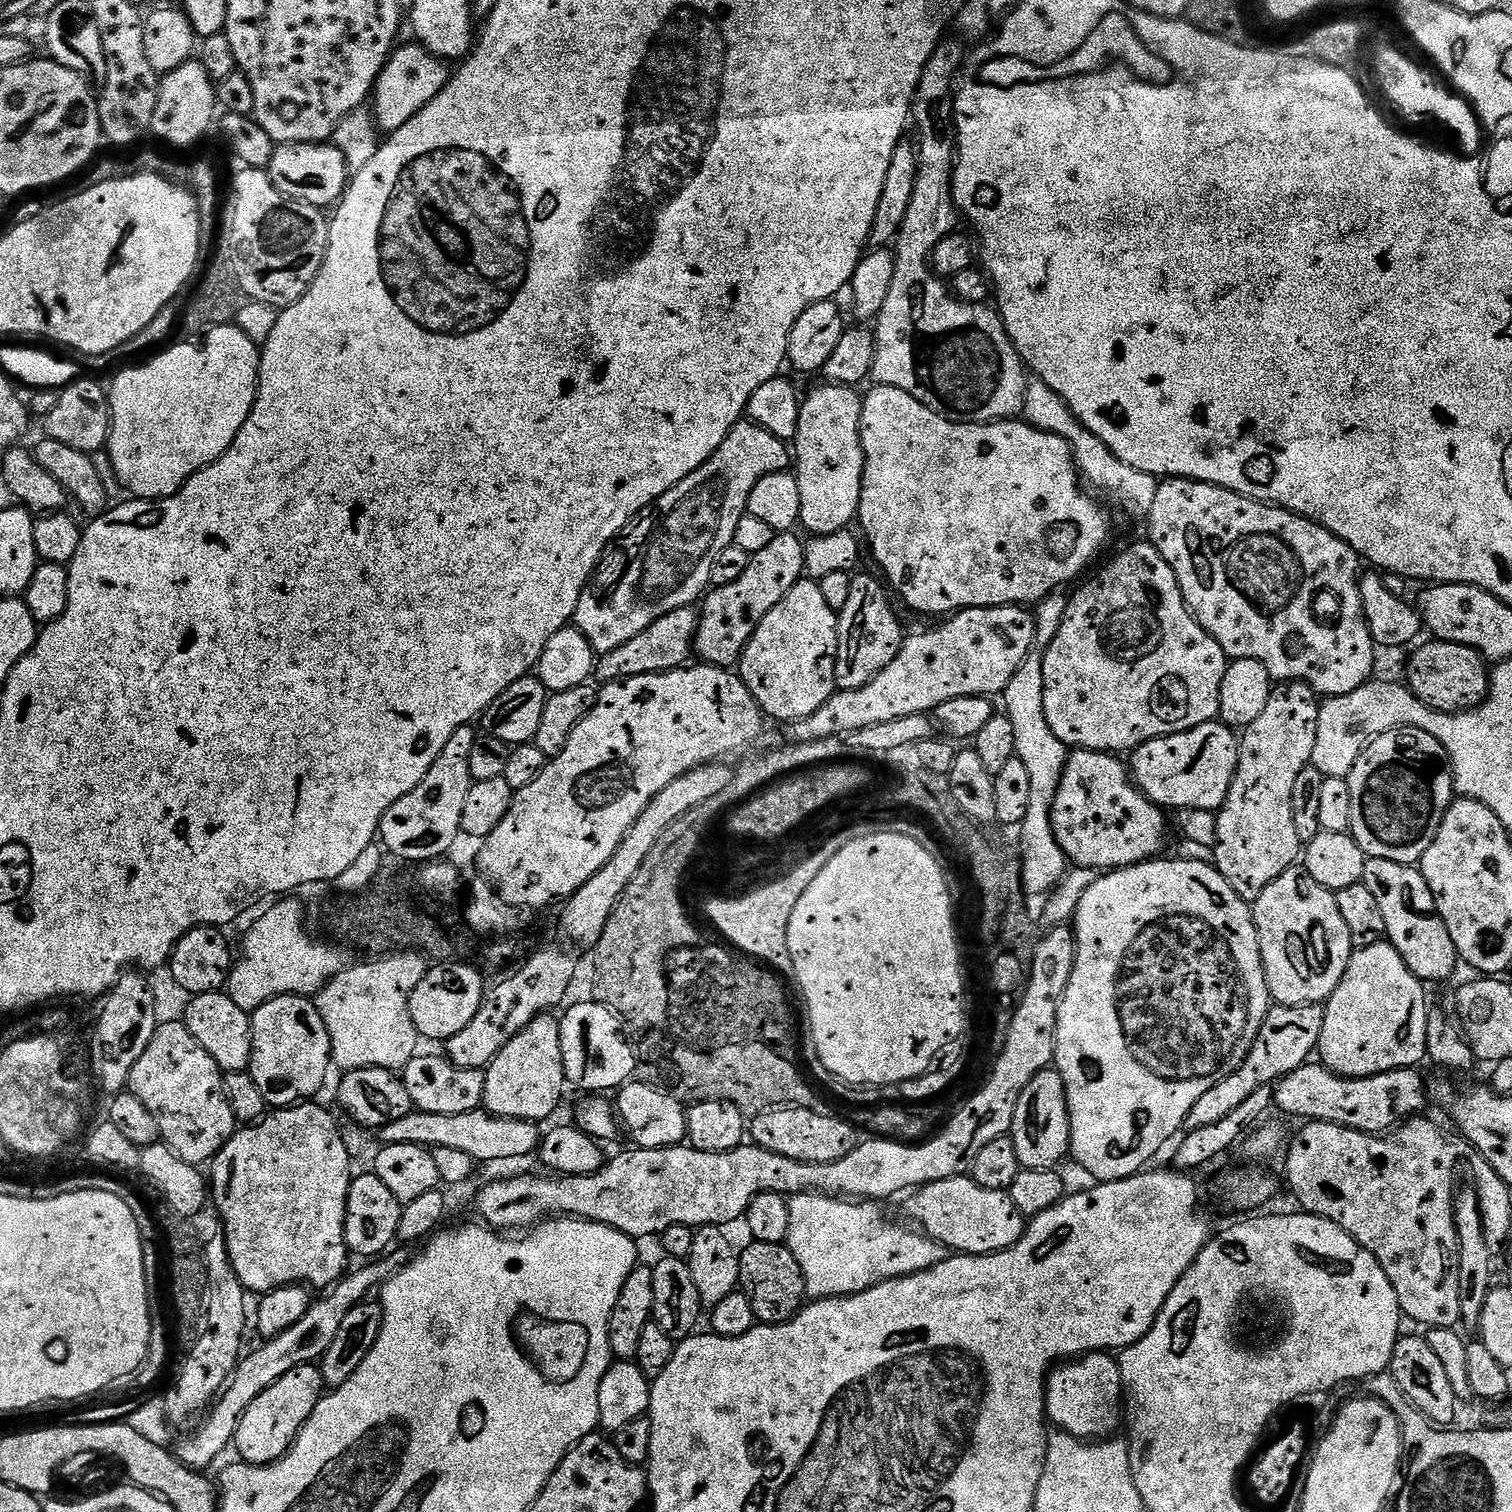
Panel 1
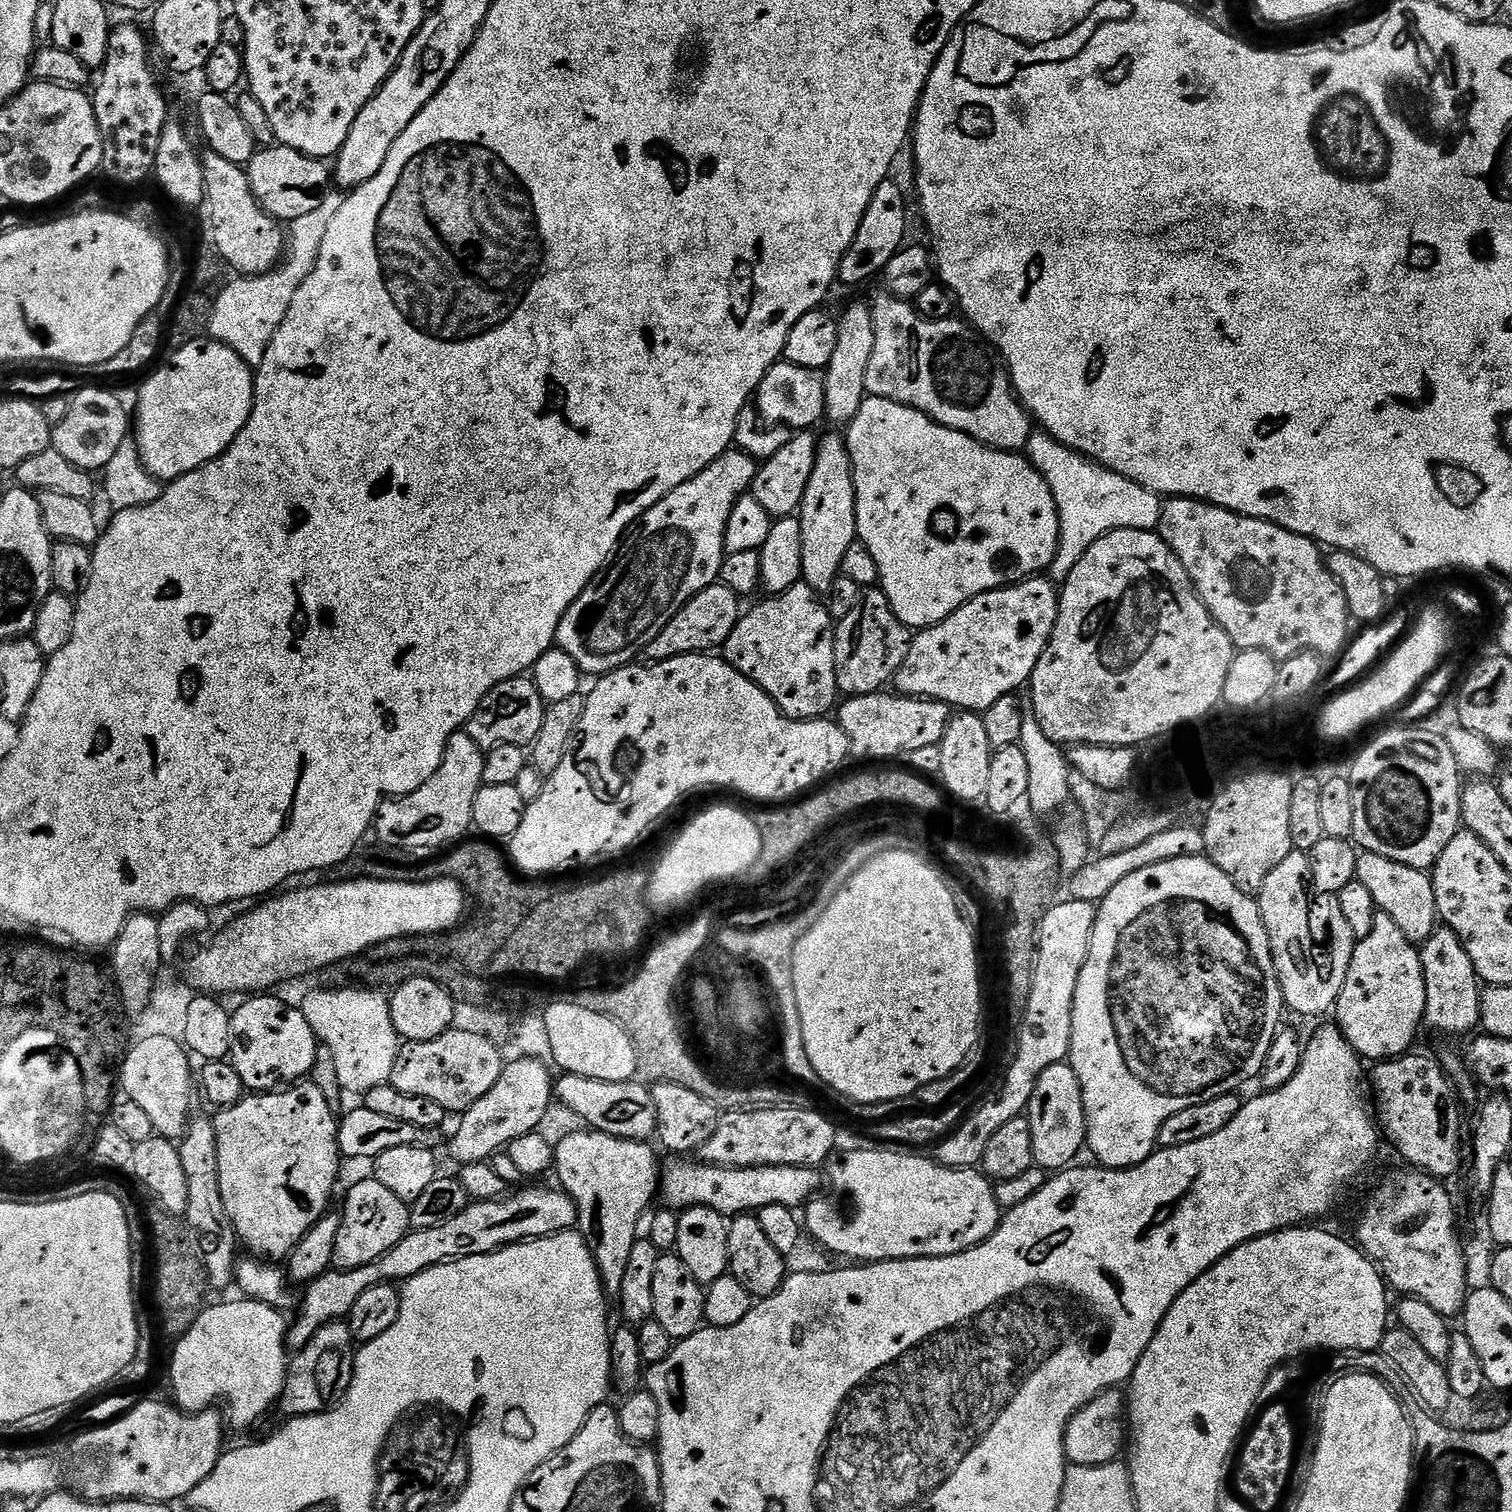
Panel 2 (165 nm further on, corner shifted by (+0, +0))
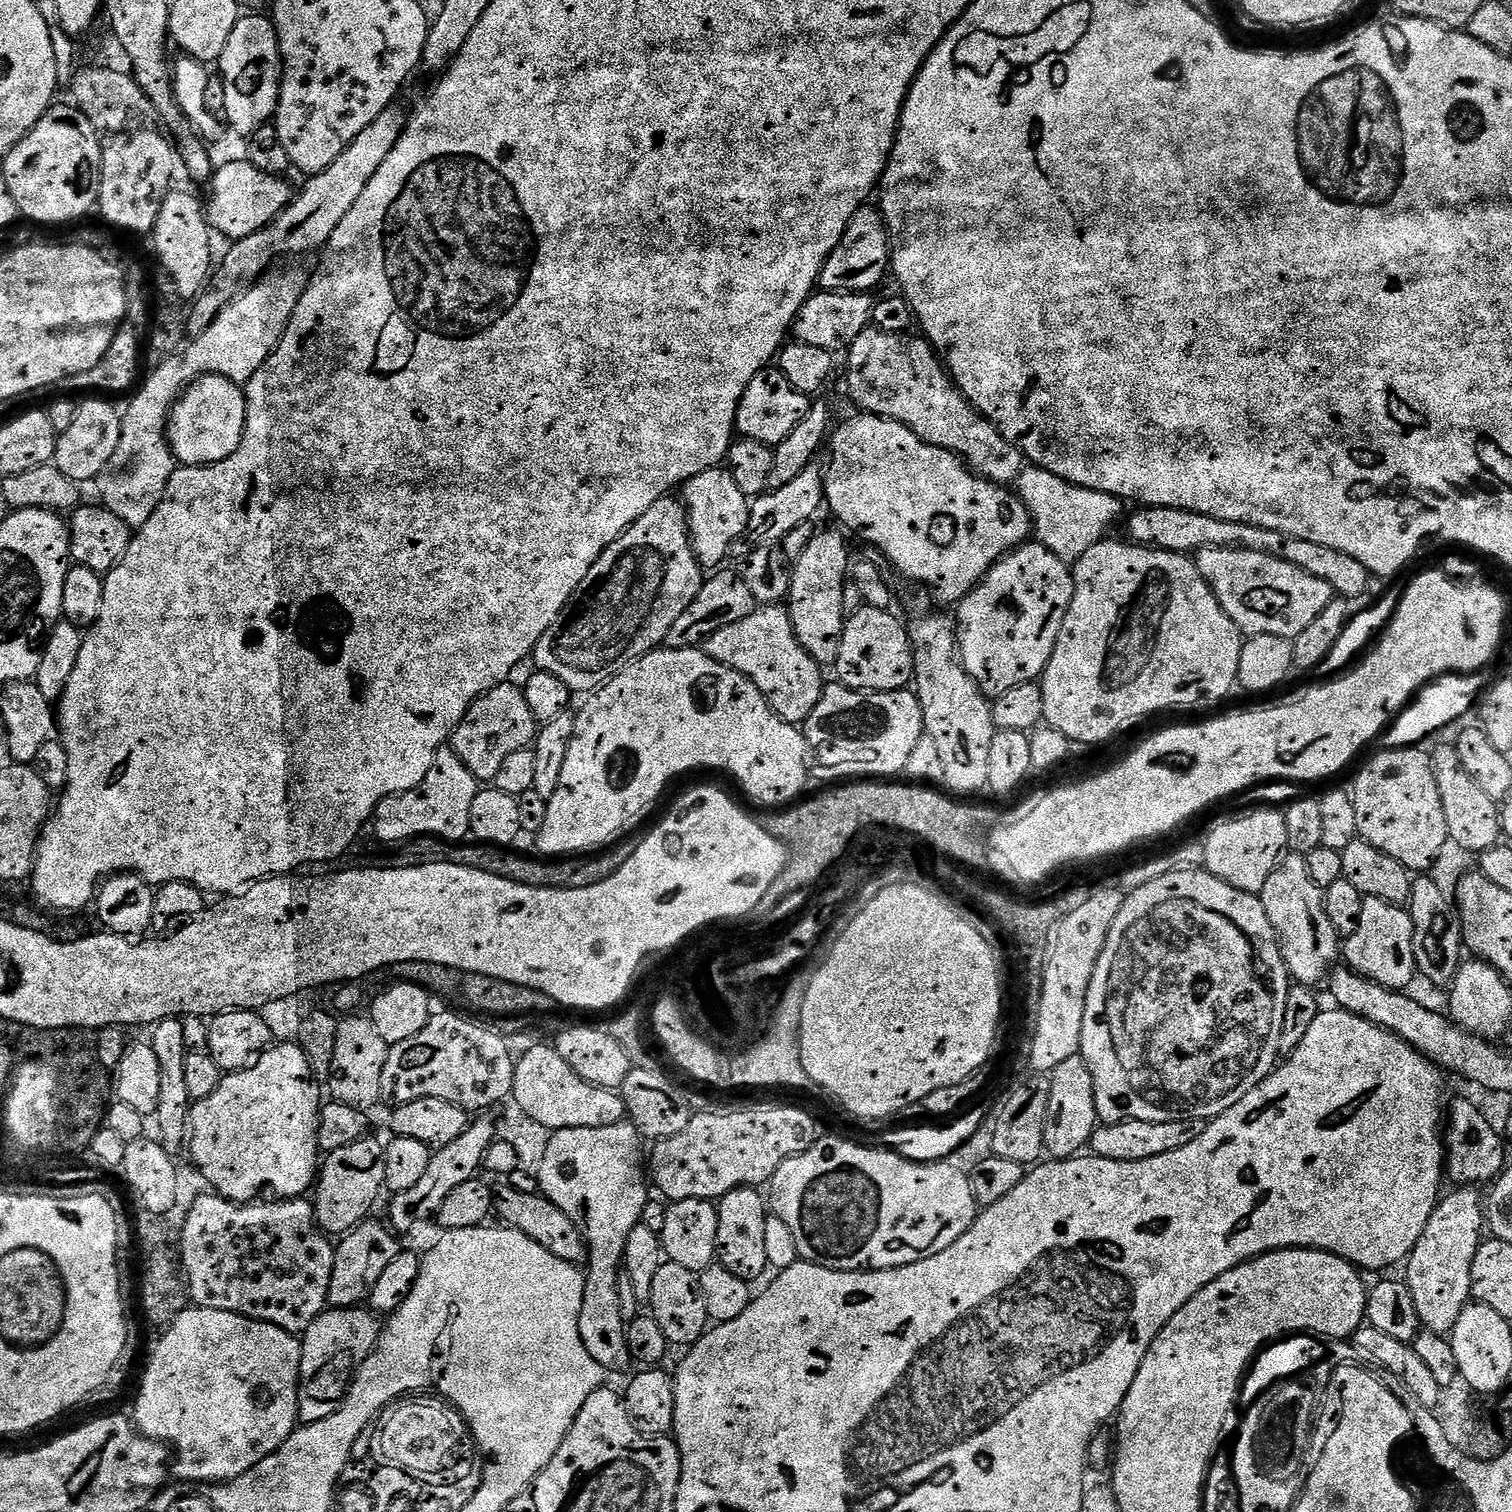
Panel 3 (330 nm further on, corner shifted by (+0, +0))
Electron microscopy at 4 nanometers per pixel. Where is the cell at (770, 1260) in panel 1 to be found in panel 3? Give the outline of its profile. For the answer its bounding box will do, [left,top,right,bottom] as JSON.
[716,1187,770,1282]

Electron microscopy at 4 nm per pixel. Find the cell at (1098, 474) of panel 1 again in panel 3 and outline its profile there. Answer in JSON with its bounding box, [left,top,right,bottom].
[1014,467,1125,562]

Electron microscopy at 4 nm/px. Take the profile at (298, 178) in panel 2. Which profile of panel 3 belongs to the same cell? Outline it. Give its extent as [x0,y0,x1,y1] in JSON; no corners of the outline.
[206,158,294,241]

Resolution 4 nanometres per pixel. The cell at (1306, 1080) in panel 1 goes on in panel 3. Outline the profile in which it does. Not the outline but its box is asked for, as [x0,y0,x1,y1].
[1446,1100,1509,1186]

